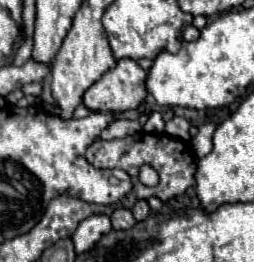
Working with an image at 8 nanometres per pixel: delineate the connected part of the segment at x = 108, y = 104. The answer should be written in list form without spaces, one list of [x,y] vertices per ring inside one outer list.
[[[119,60],[117,66],[109,72],[103,74],[103,78],[99,82],[95,82],[83,96],[83,104],[93,110],[93,112],[121,112],[121,110],[133,110],[137,106],[141,106],[147,98],[147,90],[145,90],[145,74],[147,70],[143,70],[135,60]]]

